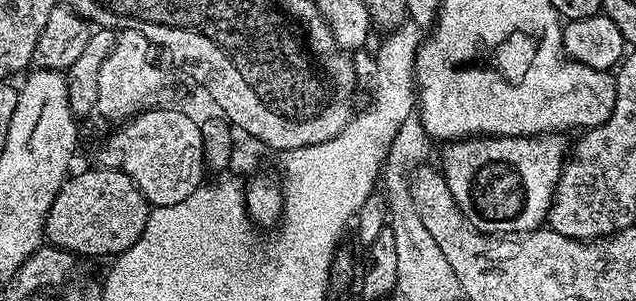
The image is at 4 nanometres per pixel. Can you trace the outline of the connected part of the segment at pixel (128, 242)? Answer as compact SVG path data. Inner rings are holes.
M95 169L84 170L81 174L73 173L65 178L46 216L45 239L59 250L66 250L73 256L85 254L88 258L104 258L107 254L109 256L121 254L136 243L138 236L142 236L142 228L146 228L150 203L138 188L138 184L134 184L134 180L130 180L130 176L126 176L126 172L121 170Z

